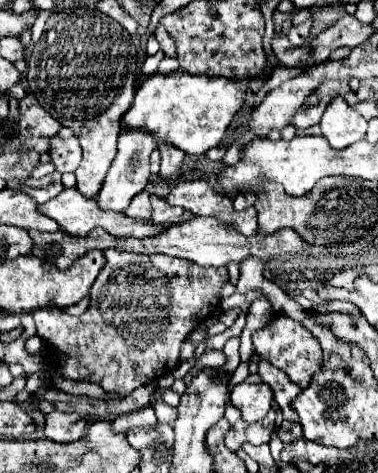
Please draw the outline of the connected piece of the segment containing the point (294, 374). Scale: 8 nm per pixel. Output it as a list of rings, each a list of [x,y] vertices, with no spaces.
[[[275,317],[271,323],[267,323],[263,329],[253,333],[253,345],[255,351],[265,357],[271,365],[283,369],[293,383],[299,387],[307,387],[313,373],[321,369],[321,347],[319,341],[313,337],[309,329],[305,329],[301,323],[291,321],[287,317]]]

